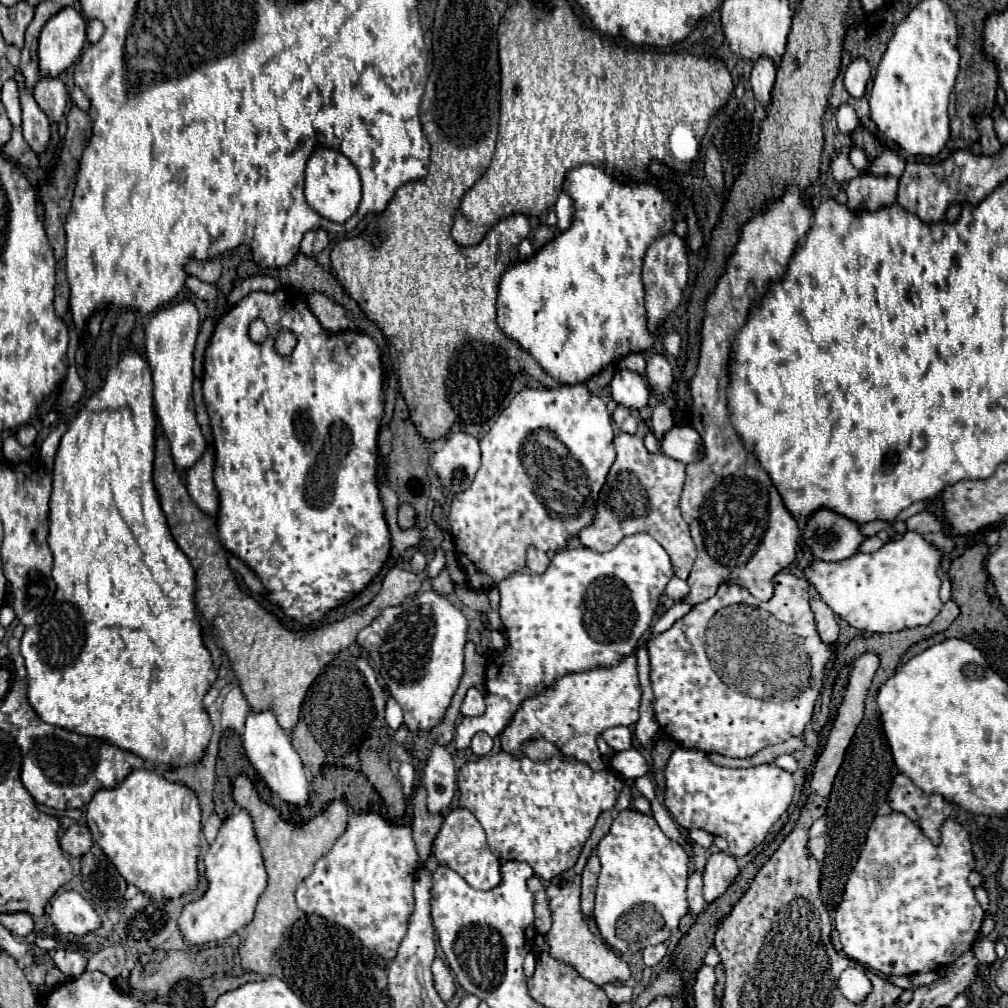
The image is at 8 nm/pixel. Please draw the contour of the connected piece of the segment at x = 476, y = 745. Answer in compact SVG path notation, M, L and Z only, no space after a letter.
M477 733L473 739L471 739L471 751L479 757L487 755L489 751L493 749L493 739L487 735L487 733Z

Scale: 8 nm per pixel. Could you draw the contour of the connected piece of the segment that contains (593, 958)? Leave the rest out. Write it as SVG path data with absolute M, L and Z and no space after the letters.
M621 793L621 797L617 799L617 807L615 809L609 809L605 813L599 815L597 819L597 825L589 837L589 841L585 843L585 849L579 857L579 861L575 863L575 867L563 871L561 875L553 877L547 885L547 899L549 899L549 907L551 907L551 913L553 913L553 927L551 931L547 933L547 941L549 941L549 953L551 957L559 959L559 961L565 961L569 965L573 965L577 969L577 973L589 981L593 981L595 985L605 985L605 983L623 983L631 977L631 971L629 971L629 965L613 953L613 949L603 943L603 939L599 935L593 935L587 927L587 921L583 919L581 915L581 909L579 909L579 895L581 895L581 871L587 863L587 857L591 855L593 847L601 841L601 837L607 835L611 823L613 823L613 813L619 813L627 809L627 793Z

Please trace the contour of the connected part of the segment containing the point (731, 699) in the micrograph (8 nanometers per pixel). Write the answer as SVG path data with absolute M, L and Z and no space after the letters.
M779 573L779 575L775 575L773 585L775 585L775 595L767 603L757 601L755 597L751 597L739 585L721 585L719 591L711 599L695 605L669 631L665 631L665 633L661 633L661 635L657 635L657 637L653 637L649 641L651 687L653 687L653 695L655 695L655 699L653 699L655 719L661 725L661 729L667 735L671 735L673 741L677 741L677 745L707 751L707 753L721 753L721 755L727 755L727 757L749 757L749 755L755 755L759 749L763 749L767 745L783 743L783 741L787 741L791 737L803 735L803 729L813 717L813 707L815 707L815 701L817 701L817 697L821 693L821 687L823 687L821 677L823 677L823 669L825 669L825 665L827 665L827 661L831 657L831 647L823 645L823 641L819 639L819 633L815 629L813 611L809 609L809 583L805 579L801 579L801 577L791 575L791 573Z

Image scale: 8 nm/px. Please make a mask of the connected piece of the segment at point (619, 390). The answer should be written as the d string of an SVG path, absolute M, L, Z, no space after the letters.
M629 369L619 371L610 382L612 398L627 409L643 409L649 401L649 387L645 379Z

